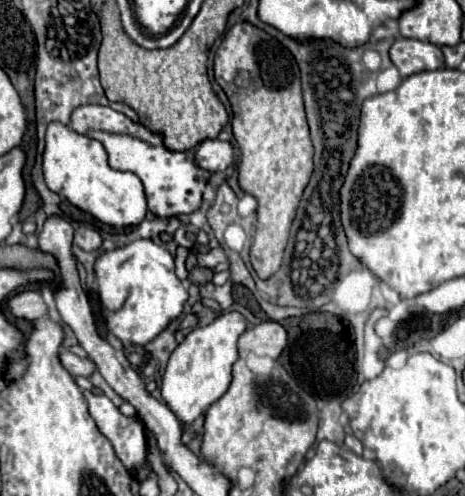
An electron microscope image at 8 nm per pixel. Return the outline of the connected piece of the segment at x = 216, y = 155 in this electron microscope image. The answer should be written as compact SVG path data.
M205 140L195 150L195 164L209 172L225 170L233 164L233 150L229 142Z

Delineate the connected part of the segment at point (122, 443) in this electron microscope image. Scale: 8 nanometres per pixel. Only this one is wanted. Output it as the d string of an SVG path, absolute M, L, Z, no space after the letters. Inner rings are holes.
M83 392L89 404L89 414L97 422L99 430L111 440L119 460L127 470L133 470L145 462L145 436L143 424L135 418L123 416L117 406L105 394Z

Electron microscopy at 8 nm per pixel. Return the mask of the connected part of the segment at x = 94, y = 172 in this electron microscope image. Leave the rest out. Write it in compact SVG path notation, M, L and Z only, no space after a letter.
M51 122L45 136L43 174L49 190L63 194L73 206L89 212L109 226L137 226L147 214L141 180L133 172L117 172L107 164L107 152L101 142L81 136L71 128Z

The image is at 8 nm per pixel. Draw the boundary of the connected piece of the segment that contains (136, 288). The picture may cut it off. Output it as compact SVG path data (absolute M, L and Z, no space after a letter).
M135 240L127 246L103 252L95 260L95 276L99 298L105 308L105 324L109 332L123 342L123 348L145 346L147 342L151 342L169 326L171 320L175 320L183 312L183 304L187 302L187 288L175 274L175 258L164 244L153 240Z

